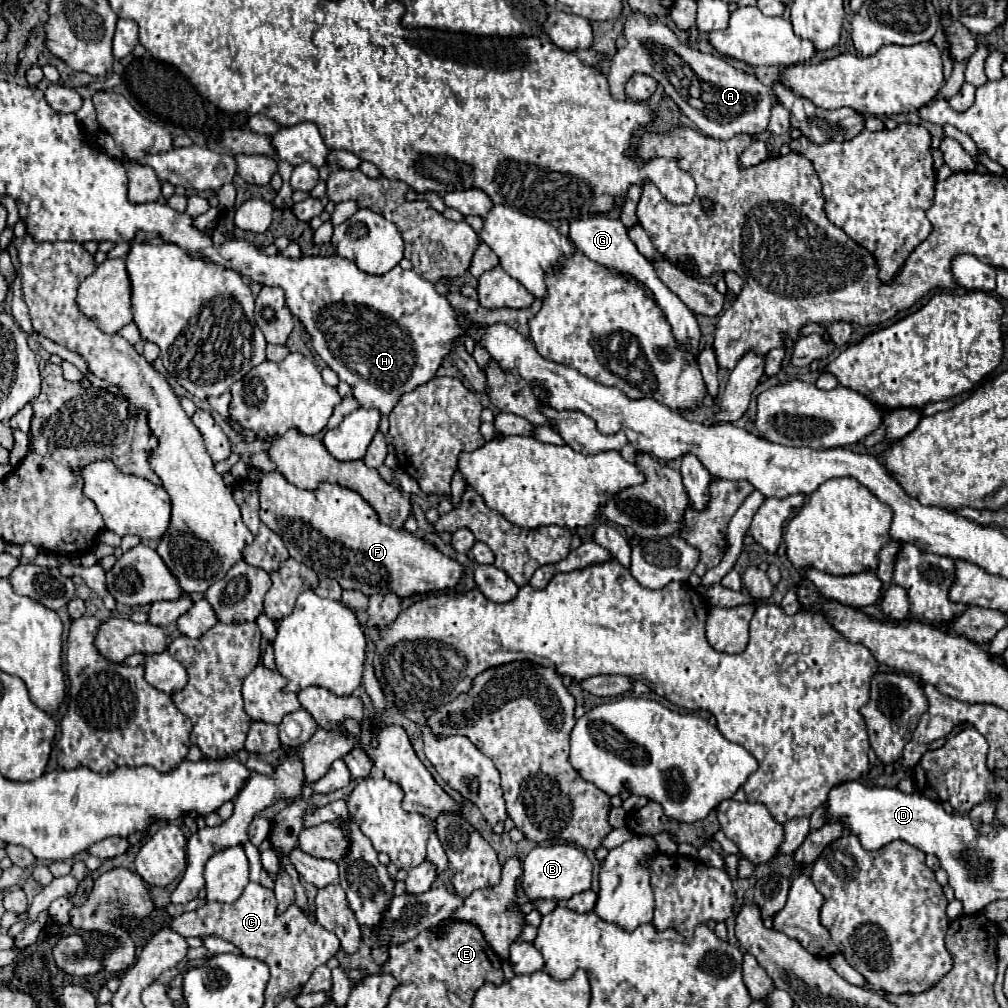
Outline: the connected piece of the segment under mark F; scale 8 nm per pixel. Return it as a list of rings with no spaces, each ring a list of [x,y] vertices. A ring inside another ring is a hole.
[[[243,461],[233,465],[233,477],[237,479],[247,479],[255,485],[259,485],[259,495],[261,495],[261,511],[259,517],[261,521],[273,529],[289,549],[289,555],[305,565],[311,563],[311,567],[325,577],[335,579],[341,589],[357,589],[363,595],[387,595],[395,593],[399,599],[407,599],[413,595],[425,595],[433,591],[443,591],[443,589],[453,589],[459,585],[463,579],[463,565],[457,559],[451,559],[443,555],[433,543],[415,537],[413,533],[405,529],[393,529],[377,517],[373,507],[355,491],[331,485],[331,483],[321,483],[317,491],[303,491],[291,485],[281,473],[253,473]]]

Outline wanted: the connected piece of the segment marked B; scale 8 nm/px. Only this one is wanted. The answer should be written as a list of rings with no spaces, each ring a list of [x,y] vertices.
[[[537,845],[523,859],[521,887],[529,899],[567,901],[573,895],[591,889],[591,881],[593,881],[593,863],[587,859],[583,849],[575,845],[549,845],[549,847]]]

